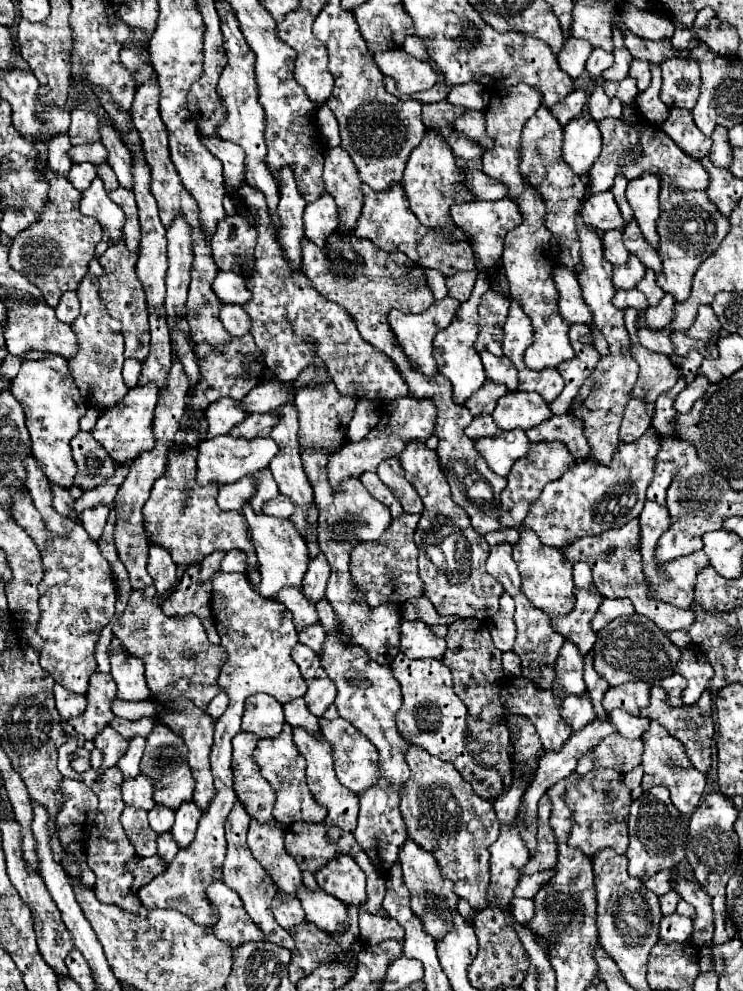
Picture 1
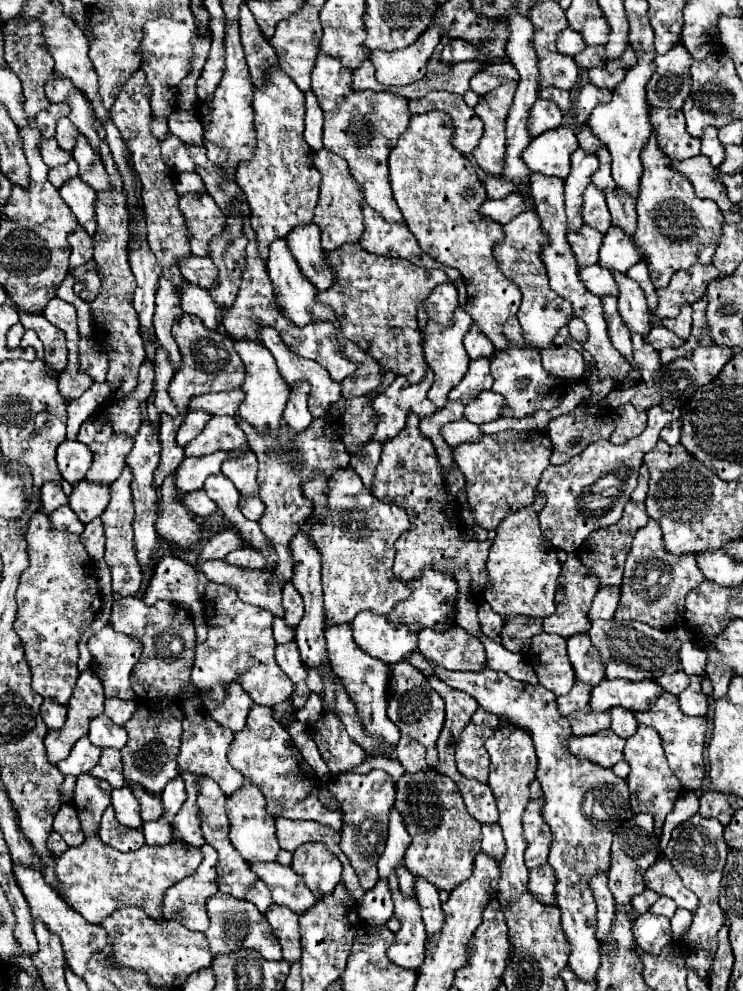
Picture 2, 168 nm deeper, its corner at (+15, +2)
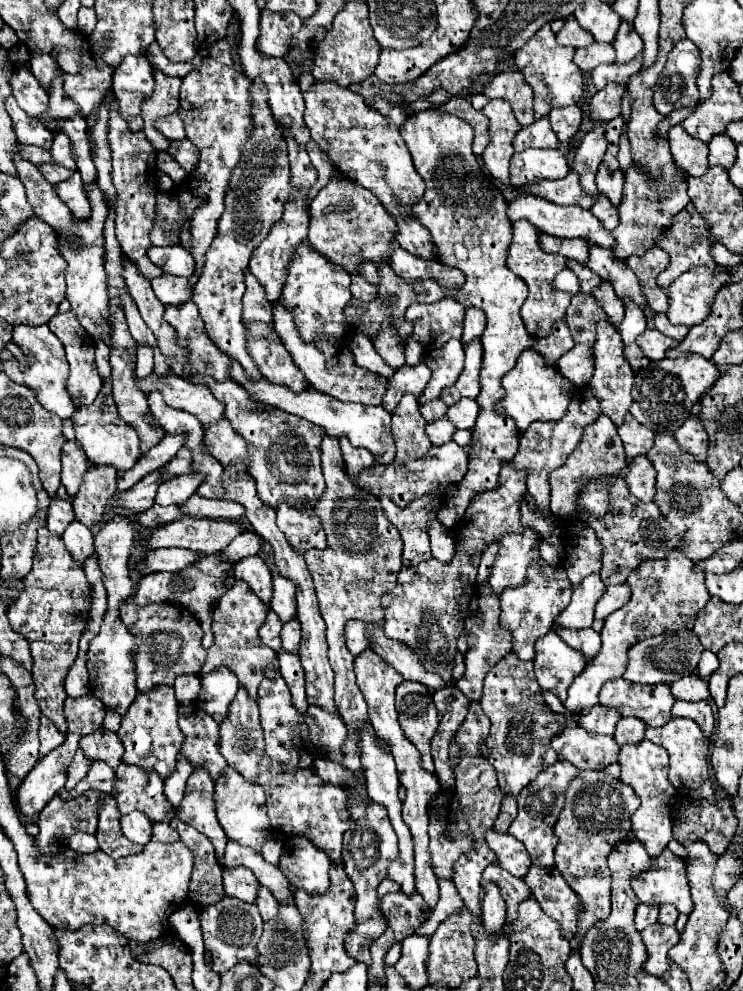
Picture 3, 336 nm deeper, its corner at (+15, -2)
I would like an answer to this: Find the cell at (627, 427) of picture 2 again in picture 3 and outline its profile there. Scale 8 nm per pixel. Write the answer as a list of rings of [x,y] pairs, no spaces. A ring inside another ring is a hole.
[[[630,413],[626,415],[624,423],[618,427],[618,435],[626,447],[626,455],[630,459],[638,457],[638,455],[646,455],[654,443],[654,433],[640,425]]]

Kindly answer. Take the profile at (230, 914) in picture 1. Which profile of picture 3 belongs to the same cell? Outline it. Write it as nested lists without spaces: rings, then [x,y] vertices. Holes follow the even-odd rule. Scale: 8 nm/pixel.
[[[224,897],[220,903],[200,909],[200,923],[204,933],[204,943],[206,943],[204,961],[212,971],[222,975],[224,971],[232,969],[238,961],[256,963],[256,945],[262,935],[262,919],[254,903],[248,905],[240,899]]]

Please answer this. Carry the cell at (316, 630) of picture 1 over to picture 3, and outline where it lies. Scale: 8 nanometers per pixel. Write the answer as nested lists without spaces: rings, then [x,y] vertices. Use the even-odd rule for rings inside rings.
[[[268,611],[268,617],[266,617],[264,625],[260,627],[258,635],[260,635],[260,641],[262,641],[264,645],[268,645],[270,649],[274,649],[276,653],[280,651],[280,643],[282,643],[282,641],[280,641],[280,629],[282,629],[282,621],[278,619],[276,613]]]

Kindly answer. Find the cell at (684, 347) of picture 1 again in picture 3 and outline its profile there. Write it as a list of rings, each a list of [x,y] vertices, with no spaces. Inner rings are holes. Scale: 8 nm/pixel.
[[[646,329],[646,331],[636,339],[636,343],[638,343],[638,347],[642,349],[644,357],[648,357],[648,359],[652,359],[652,361],[664,359],[666,349],[678,345],[676,339],[670,339],[670,337],[662,335],[662,333],[656,331],[656,329]]]

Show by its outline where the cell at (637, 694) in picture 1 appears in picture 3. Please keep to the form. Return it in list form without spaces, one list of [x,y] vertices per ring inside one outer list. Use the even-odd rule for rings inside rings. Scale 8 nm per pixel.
[[[612,679],[600,689],[600,703],[618,709],[626,717],[642,719],[646,725],[662,727],[670,719],[674,699],[666,683],[638,685]]]

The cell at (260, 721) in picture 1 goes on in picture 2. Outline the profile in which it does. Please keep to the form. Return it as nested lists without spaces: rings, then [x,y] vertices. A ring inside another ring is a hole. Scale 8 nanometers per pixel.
[[[230,683],[230,687],[226,689],[226,699],[222,701],[222,705],[216,707],[214,701],[208,697],[202,697],[202,701],[204,701],[204,707],[208,709],[210,717],[214,721],[218,721],[222,727],[232,729],[234,733],[238,733],[246,727],[248,711],[254,705],[252,697],[238,683]]]

